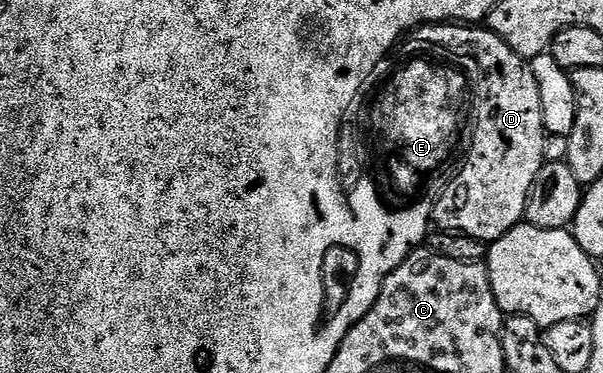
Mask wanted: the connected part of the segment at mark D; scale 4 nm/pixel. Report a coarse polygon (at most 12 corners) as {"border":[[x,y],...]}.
{"border":[[481,24],[418,26],[475,83],[473,144],[432,225],[522,225],[546,130],[530,63]]}

